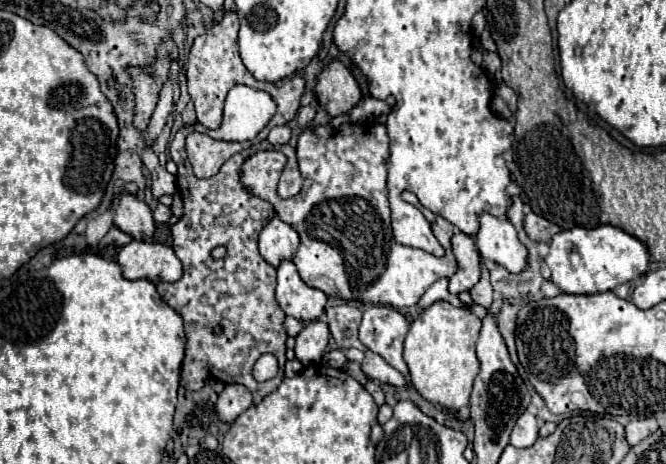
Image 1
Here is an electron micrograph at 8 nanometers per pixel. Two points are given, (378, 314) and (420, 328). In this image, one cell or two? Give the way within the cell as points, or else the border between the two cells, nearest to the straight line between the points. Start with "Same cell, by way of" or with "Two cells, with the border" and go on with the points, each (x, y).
Two cells, with the border (410, 324), (409, 332), (407, 333), (404, 342), (403, 351), (403, 359), (405, 360), (405, 363), (407, 363), (407, 367), (409, 370), (410, 385)

